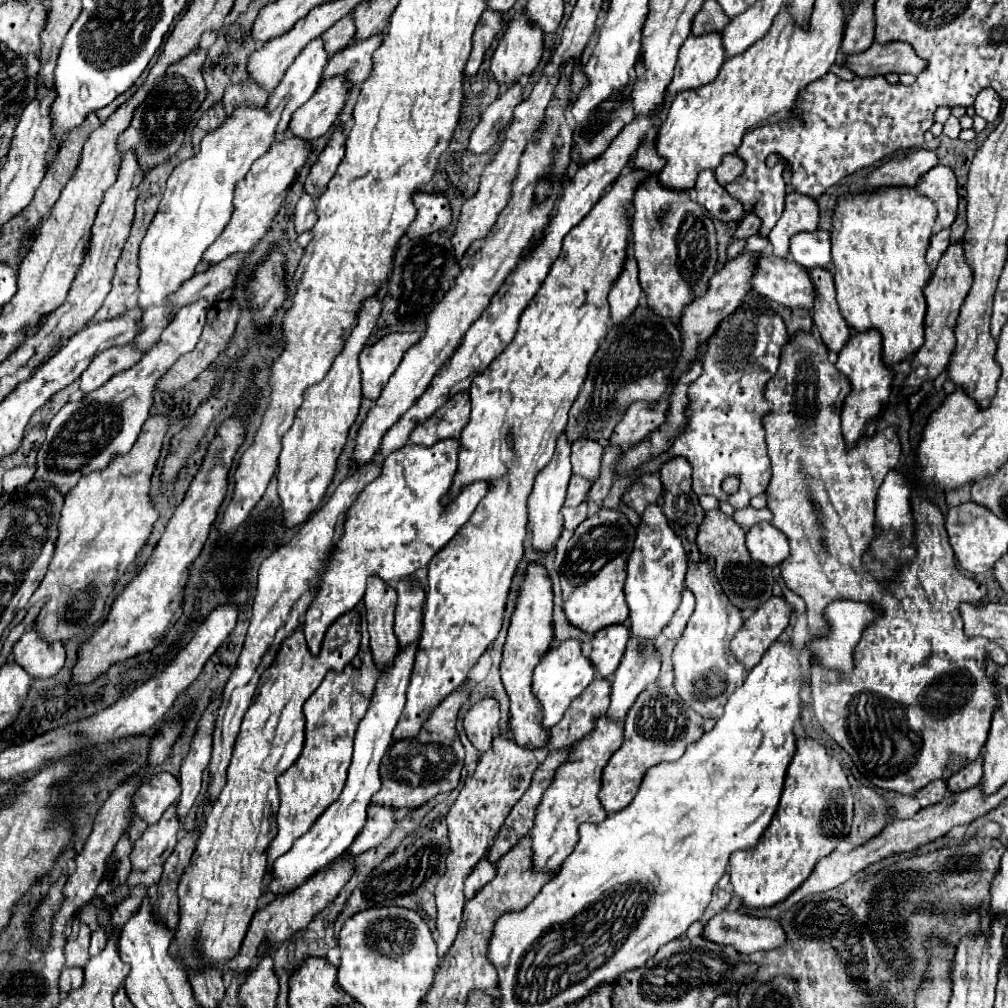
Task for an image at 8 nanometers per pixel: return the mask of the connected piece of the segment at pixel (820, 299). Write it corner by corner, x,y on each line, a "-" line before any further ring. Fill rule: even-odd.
814,268
810,272
812,282
816,286
816,300
814,300
814,324
826,348
830,352
840,352
850,338
850,328
842,318
838,304
836,304
836,288
834,278
826,268

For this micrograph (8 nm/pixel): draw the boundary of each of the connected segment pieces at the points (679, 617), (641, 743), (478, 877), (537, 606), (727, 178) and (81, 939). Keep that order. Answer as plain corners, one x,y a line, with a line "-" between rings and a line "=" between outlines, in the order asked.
684,588
684,592
682,592
682,604
680,604
680,608
676,610
674,618
670,620
670,624
664,628
664,636
666,636
666,638
678,640
678,638
682,636
684,626
686,626
690,614
692,614
692,610
694,610
694,602
696,602
696,600
694,600
692,592
690,592
688,588
=
648,688
640,692
634,706
628,710
628,718
624,720
624,742
618,752
610,758
602,774
602,806
608,812
616,812
628,806
640,790
644,772
650,766
664,760
678,760
688,744
702,738
702,722
704,718
692,712
674,688
=
480,860
480,864
476,864
476,868
472,870
472,874
468,876
466,880
466,888
464,888
464,894
466,894
466,900
470,900
480,888
484,888
492,878
496,876
496,866
490,862
490,860
=
530,566
516,600
516,610
510,620
500,664
502,682
510,696
510,730
514,732
514,742
518,746
522,744
522,748
548,748
548,730
540,724
540,702
532,694
532,672
544,652
548,652
548,648
552,646
552,640
552,584
542,566
=
736,154
724,156
720,168
714,170
714,172
716,172
716,180
718,180
722,186
726,186
726,184
734,182
738,176
744,174
744,160
742,160
740,156
736,156
=
72,920
70,924
70,936
66,940
64,956
66,956
66,966
84,966
90,960
88,946
90,946
90,928
84,922

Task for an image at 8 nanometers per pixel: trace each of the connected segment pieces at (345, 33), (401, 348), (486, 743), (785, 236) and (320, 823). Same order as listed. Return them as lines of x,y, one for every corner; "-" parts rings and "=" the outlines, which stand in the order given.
348,14
344,16
344,20
338,20
332,28
328,28
328,32
324,32
320,38
324,42
324,50
328,52
328,56
334,56
352,42
352,36
354,36
354,24
352,16
=
396,332
380,338
376,344
366,346
360,352
360,372
362,372
362,394
366,400
376,400
386,386
388,378
398,368
402,356
414,346
420,336
410,332
=
484,698
466,712
464,716
466,736
480,752
486,752
490,748
498,722
500,722
500,704
494,698
=
788,192
788,202
784,208
782,218
770,232
772,252
778,258
786,258
790,252
790,240
796,232
814,232
818,228
818,204
808,198
800,196
798,192
=
416,644
402,648
402,652
398,652
392,668
386,668
386,672
382,672
382,676
376,684
370,708
368,708
366,716
362,718
362,722
358,724
356,738
354,738
354,758
352,758
352,764
348,770
348,780
346,780
346,786
344,786
340,798
336,802
332,802
326,808
326,812
314,822
314,826
302,838
298,838
284,856
280,856
274,862
274,866
272,866
274,880
268,884
266,892
280,896
280,894
286,894
286,892
298,888
308,876
326,868
332,860
342,856
350,848
354,838
360,834
360,830
364,828
366,814
368,814
366,810
370,806
370,800
382,786
380,762
392,744
392,732
404,710
406,688
408,688
412,666
414,666
414,654
416,654

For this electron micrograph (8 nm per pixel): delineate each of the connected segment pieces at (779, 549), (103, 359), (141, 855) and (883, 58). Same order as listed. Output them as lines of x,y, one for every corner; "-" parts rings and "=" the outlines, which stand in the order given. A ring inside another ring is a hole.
760,522
748,530
746,548
750,550
754,560
770,568
780,566
790,556
786,536
770,522
=
114,346
114,348
100,352
78,378
80,390
84,394
98,390
114,374
120,374
120,372
132,368
140,358
142,358
140,352
132,352
132,348
128,348
128,346
=
172,806
156,824
148,826
144,834
134,842
130,854
132,868
146,870
152,864
164,864
178,842
178,828
180,822
176,820
176,806
=
874,42
868,50
862,54
846,58
844,66
848,66
856,76
874,76
874,74
888,74
888,72
908,72
918,76
926,68
926,60
916,54
912,44
906,42
888,42
888,44
878,44

